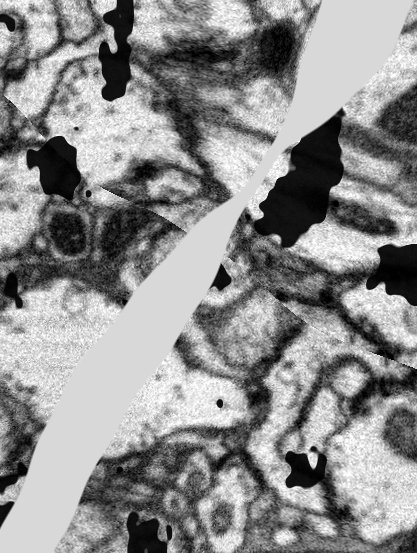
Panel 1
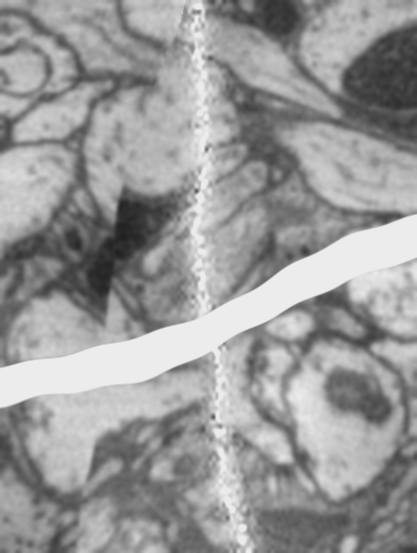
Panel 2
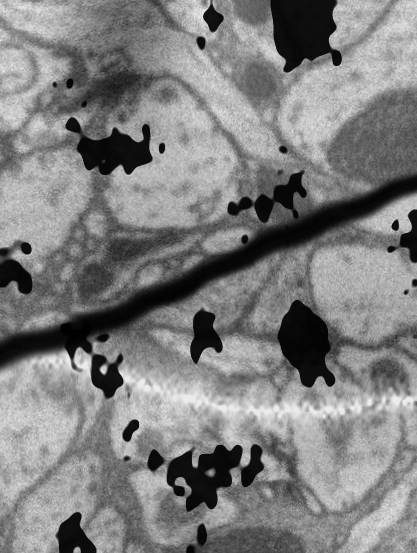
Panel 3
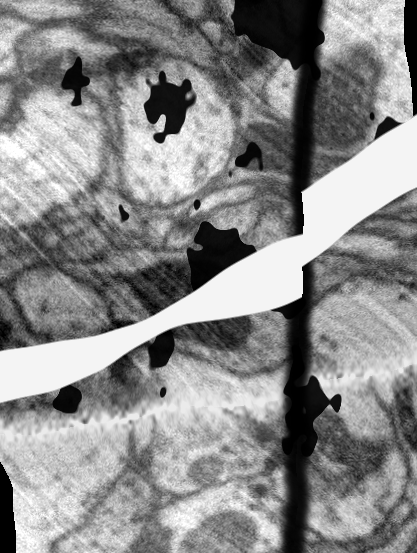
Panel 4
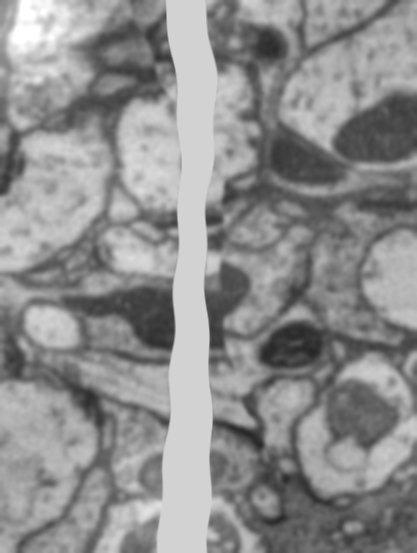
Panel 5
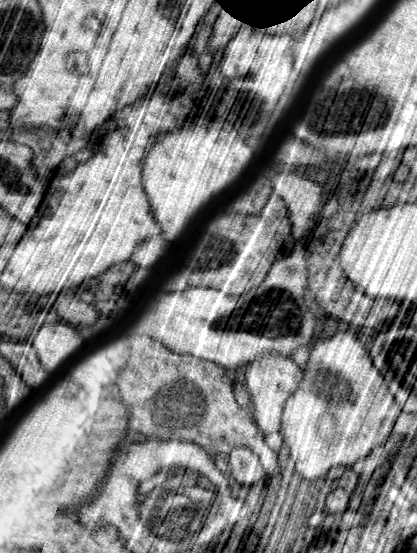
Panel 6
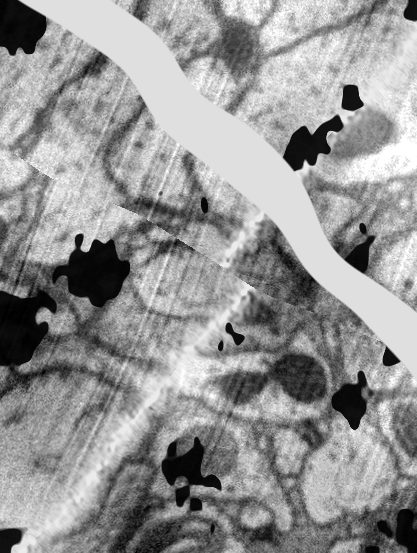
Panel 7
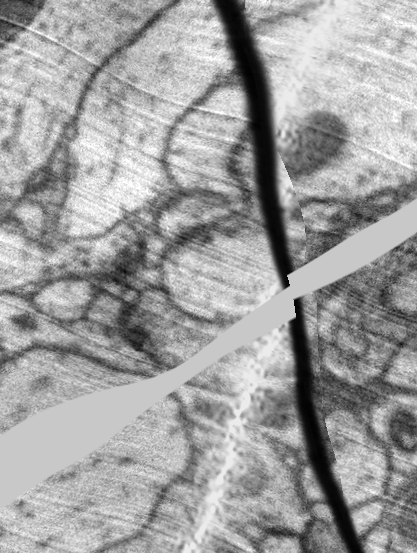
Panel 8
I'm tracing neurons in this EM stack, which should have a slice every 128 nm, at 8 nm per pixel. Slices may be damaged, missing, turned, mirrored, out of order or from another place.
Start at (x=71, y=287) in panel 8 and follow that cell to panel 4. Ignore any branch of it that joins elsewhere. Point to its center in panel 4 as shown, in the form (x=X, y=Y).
(x=68, y=311)

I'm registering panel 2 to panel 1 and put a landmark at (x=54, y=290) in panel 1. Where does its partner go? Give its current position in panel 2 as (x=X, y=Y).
(x=55, y=299)

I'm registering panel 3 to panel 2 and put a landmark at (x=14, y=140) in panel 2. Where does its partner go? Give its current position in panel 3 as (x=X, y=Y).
(x=11, y=153)

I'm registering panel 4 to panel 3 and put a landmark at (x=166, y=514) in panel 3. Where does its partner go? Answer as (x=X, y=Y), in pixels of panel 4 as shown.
(x=216, y=537)

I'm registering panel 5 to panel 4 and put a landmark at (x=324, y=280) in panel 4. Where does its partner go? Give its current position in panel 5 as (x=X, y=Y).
(x=367, y=240)

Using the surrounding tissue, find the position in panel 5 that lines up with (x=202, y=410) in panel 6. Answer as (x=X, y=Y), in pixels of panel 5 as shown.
(x=231, y=469)

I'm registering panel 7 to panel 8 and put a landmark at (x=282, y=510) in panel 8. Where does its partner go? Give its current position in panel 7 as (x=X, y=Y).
(x=256, y=487)

